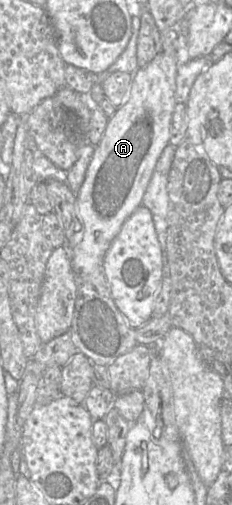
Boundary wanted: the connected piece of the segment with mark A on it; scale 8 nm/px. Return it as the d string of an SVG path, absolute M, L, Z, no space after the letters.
M161 52L157 54L156 57L147 65L141 68L138 68L132 75L129 92L128 92L127 98L125 99L125 102L123 103L121 107L117 108L117 110L115 111L115 114L112 116L112 118L108 120L108 123L104 131L104 134L101 138L101 141L99 142L97 146L95 146L94 154L86 170L85 179L83 181L83 184L80 190L76 194L77 210L78 210L80 219L83 223L83 228L84 228L83 238L77 246L73 247L72 249L69 249L71 253L72 267L75 273L78 274L79 278L93 273L96 269L102 269L102 263L103 263L104 257L108 249L110 248L113 240L115 239L115 237L118 235L119 231L121 230L122 225L142 203L144 192L151 179L157 160L159 159L163 149L169 144L172 113L177 103L175 100L176 73L177 73L178 64L181 62L182 59L183 57L179 57L179 54L168 55L168 54L164 54L163 52Z

